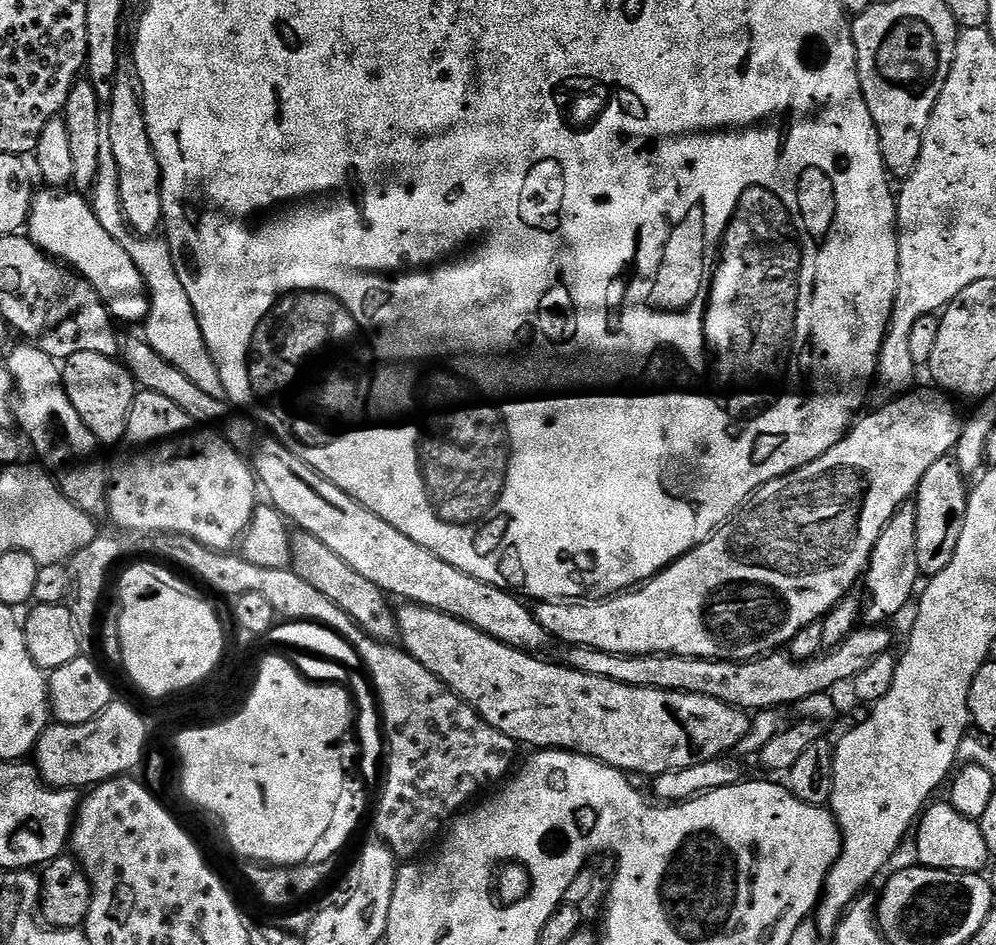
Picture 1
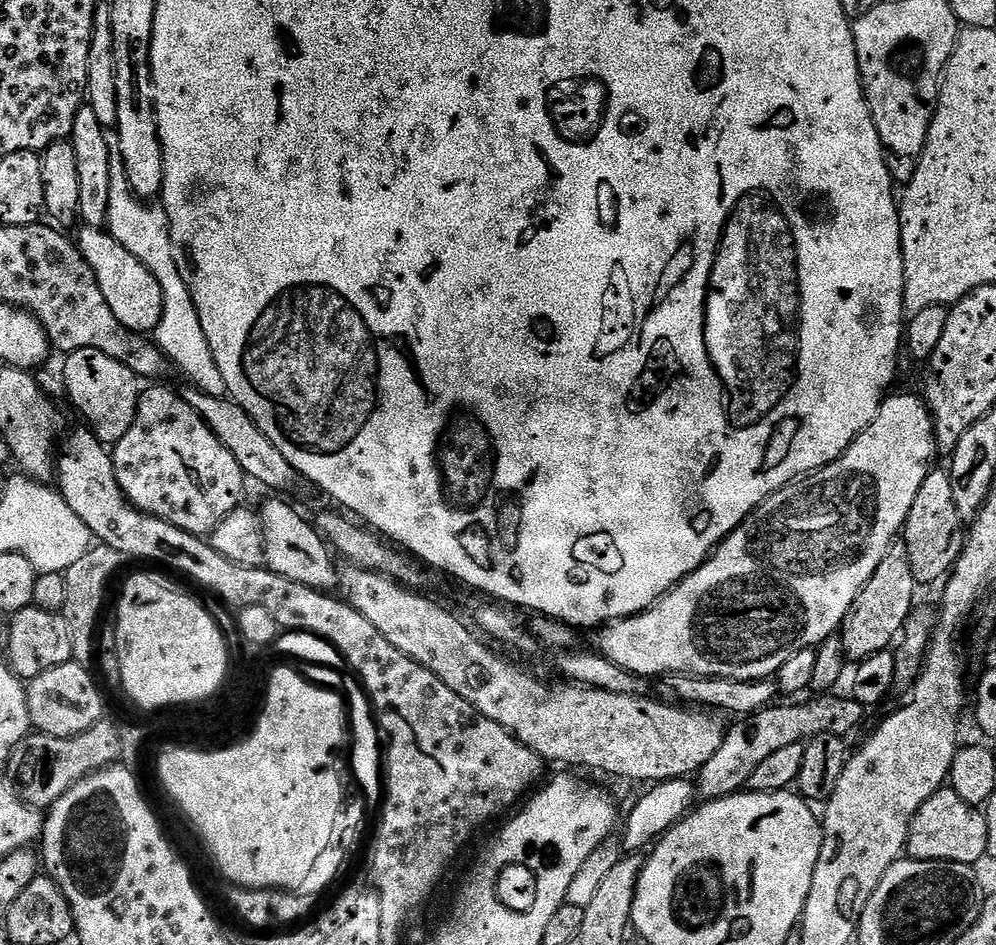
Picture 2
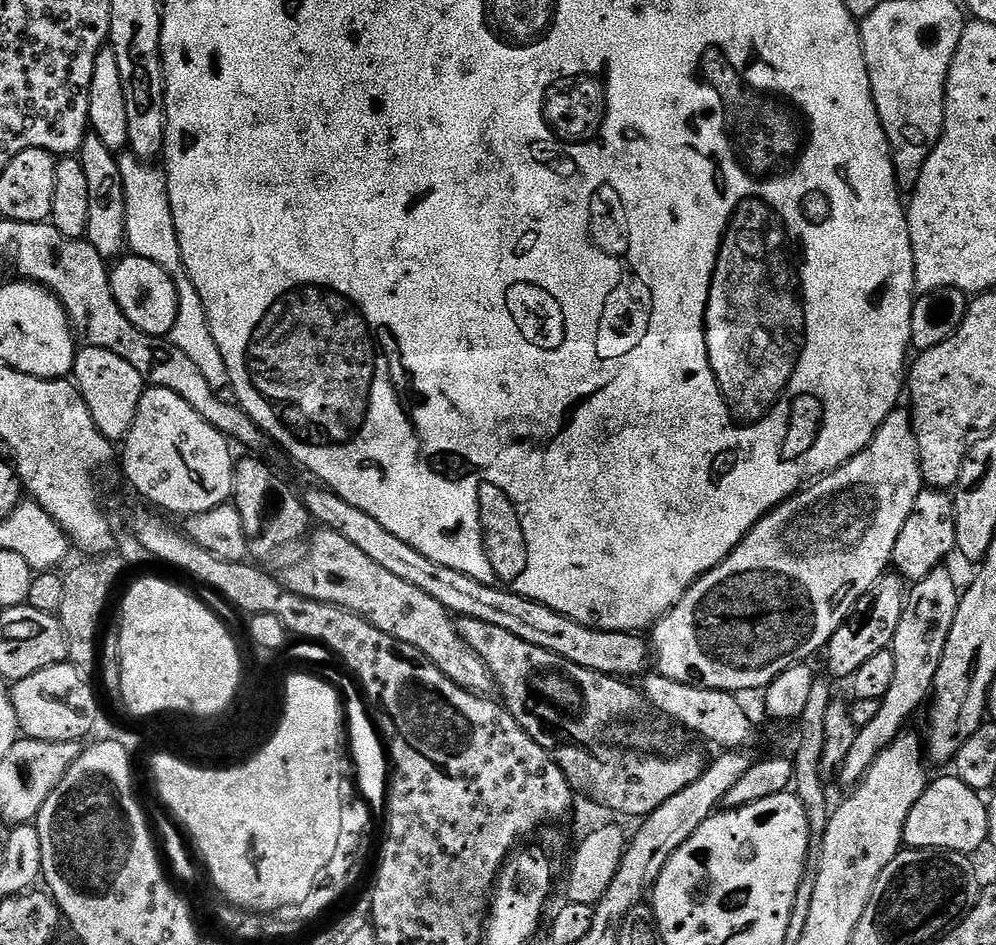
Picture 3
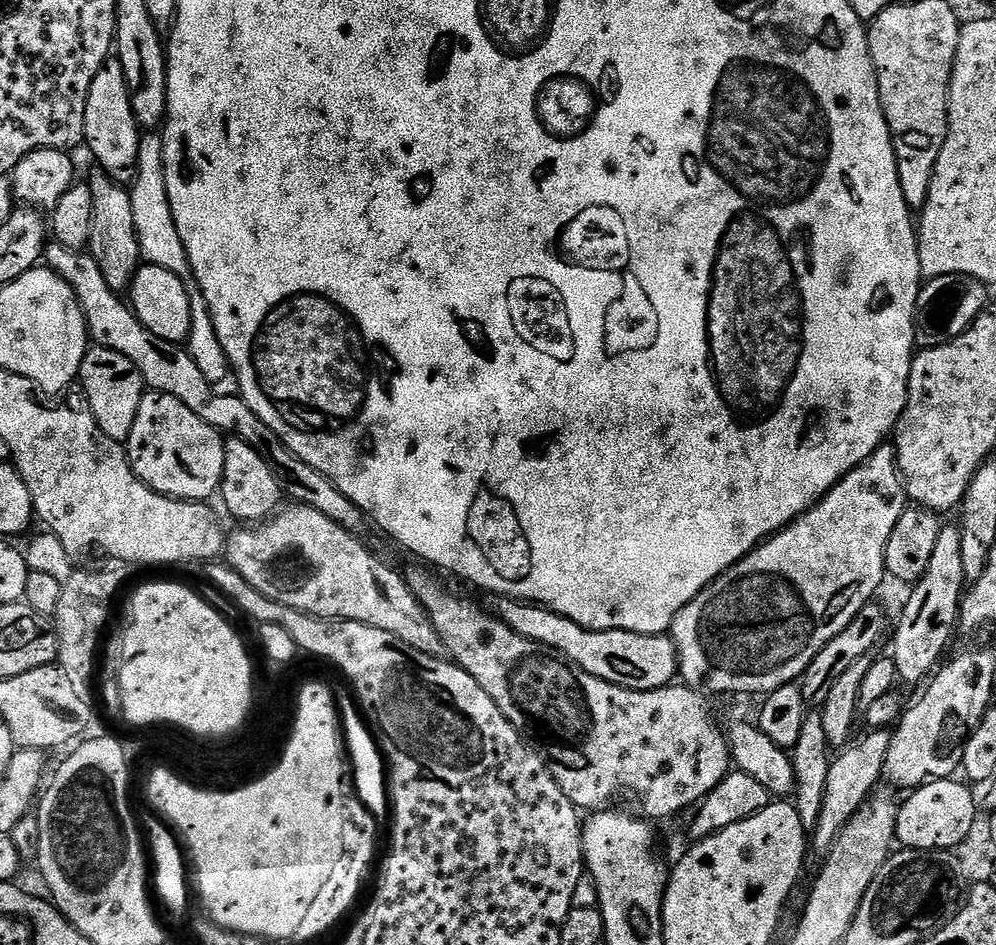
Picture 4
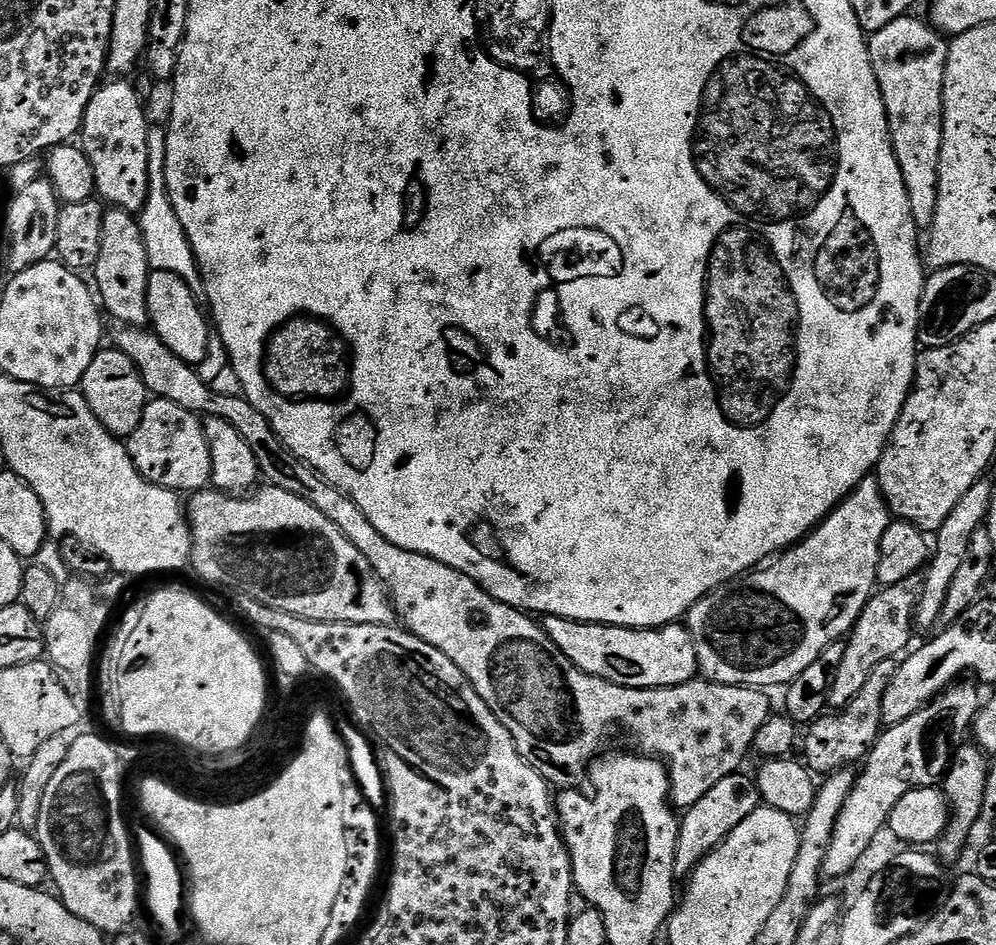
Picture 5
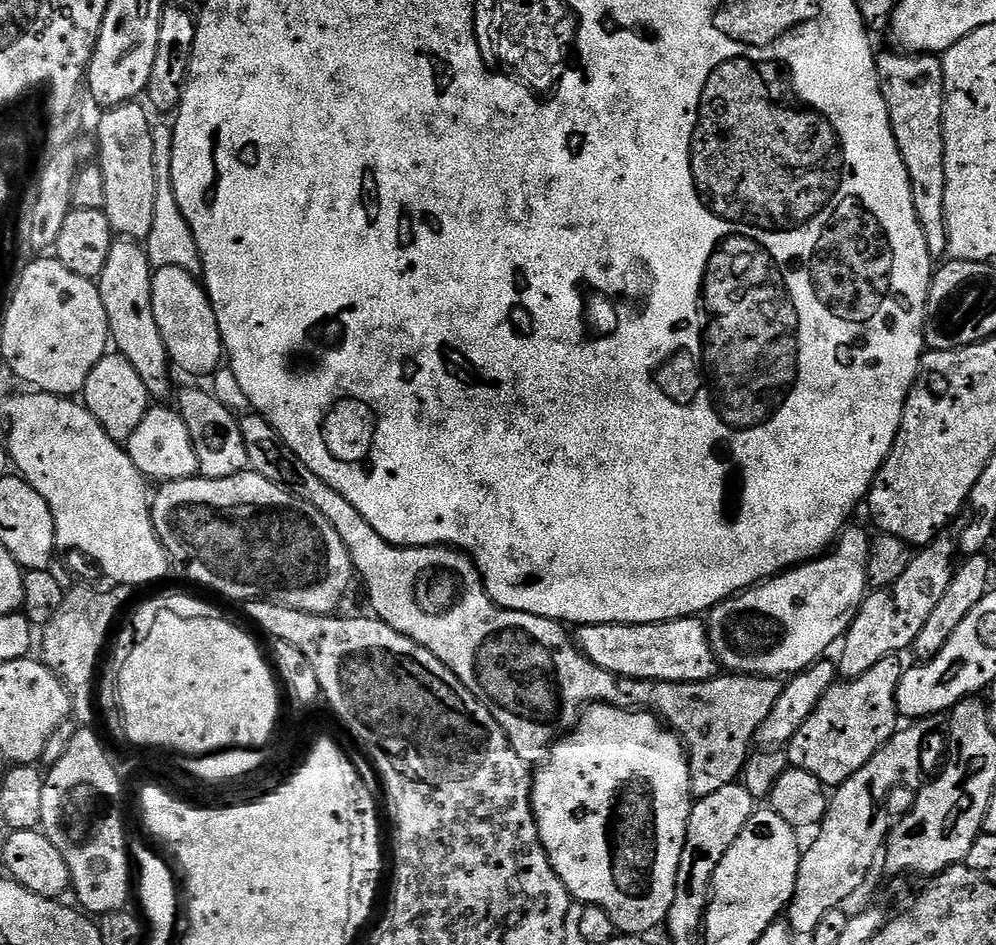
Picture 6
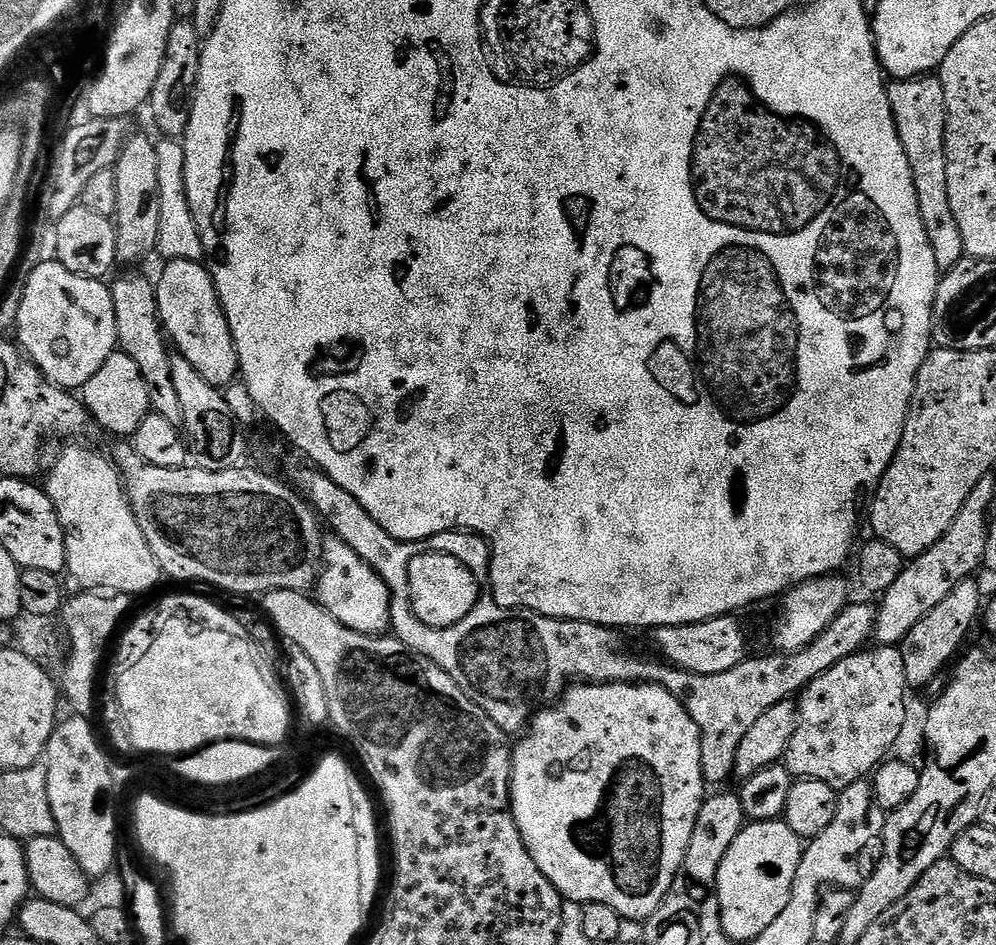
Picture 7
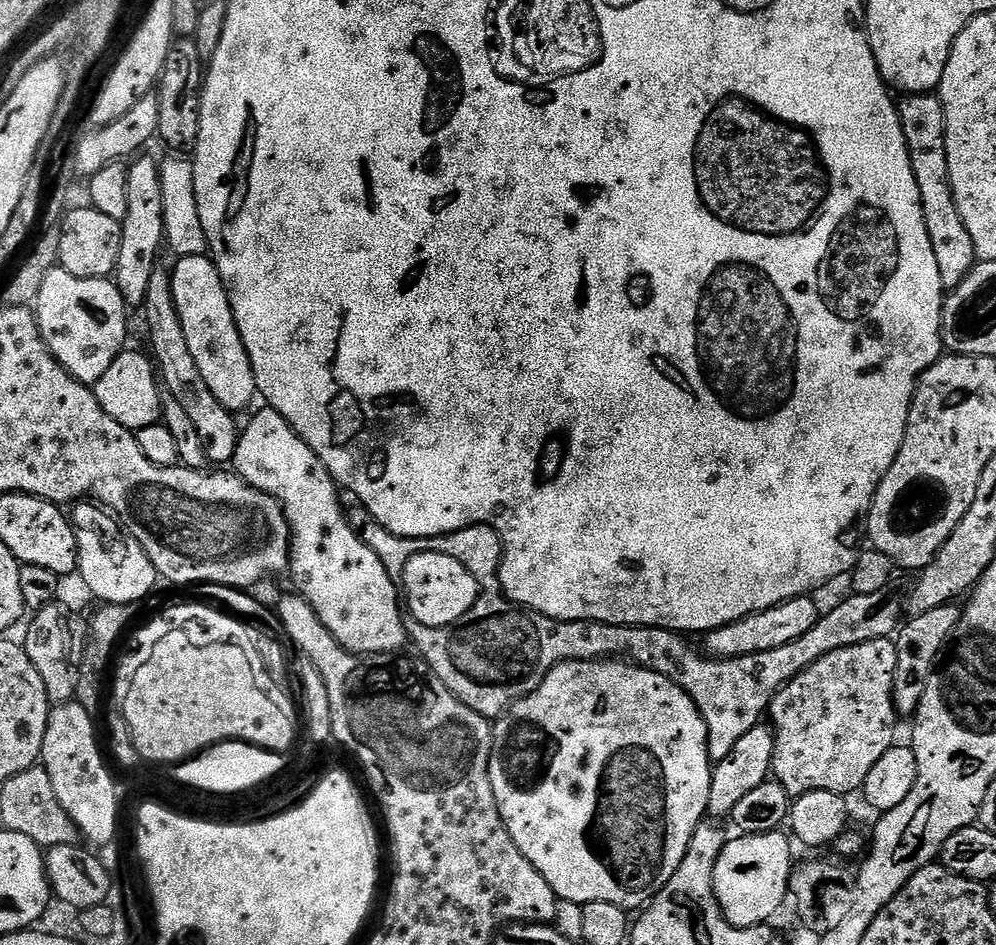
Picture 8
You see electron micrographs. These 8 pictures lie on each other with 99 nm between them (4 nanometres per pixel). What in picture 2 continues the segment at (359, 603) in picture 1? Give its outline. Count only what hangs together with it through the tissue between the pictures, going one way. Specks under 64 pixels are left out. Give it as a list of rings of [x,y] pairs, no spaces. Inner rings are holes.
[[[272,498],[264,505],[259,505],[260,521],[264,531],[264,562],[274,574],[282,574],[282,578],[290,578],[290,582],[298,582],[302,586],[317,588],[319,592],[331,593],[338,584],[338,564],[332,561],[333,549],[327,540],[320,535],[320,529],[311,519],[307,520],[292,504],[287,504],[287,499]]]

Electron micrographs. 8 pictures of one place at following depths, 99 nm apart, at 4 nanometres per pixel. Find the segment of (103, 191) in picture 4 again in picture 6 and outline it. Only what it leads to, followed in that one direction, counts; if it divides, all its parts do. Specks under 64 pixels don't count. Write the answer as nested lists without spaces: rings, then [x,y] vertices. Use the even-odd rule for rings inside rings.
[[[127,238],[113,239],[110,254],[106,257],[106,267],[98,281],[102,306],[106,306],[108,334],[115,351],[125,356],[138,370],[142,386],[146,386],[149,397],[156,402],[164,402],[172,392],[172,372],[174,365],[168,357],[166,342],[162,342],[162,330],[154,318],[152,305],[152,263],[143,243]]]

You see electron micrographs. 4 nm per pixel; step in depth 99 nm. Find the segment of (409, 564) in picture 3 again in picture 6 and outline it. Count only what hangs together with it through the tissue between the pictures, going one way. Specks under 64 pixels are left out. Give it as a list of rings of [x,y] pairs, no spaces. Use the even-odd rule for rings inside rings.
[[[687,616],[681,620],[667,620],[657,624],[585,624],[575,629],[574,639],[580,651],[592,662],[602,666],[602,670],[610,670],[614,674],[635,680],[693,684],[714,679],[722,668],[708,637],[707,623],[694,616]]]

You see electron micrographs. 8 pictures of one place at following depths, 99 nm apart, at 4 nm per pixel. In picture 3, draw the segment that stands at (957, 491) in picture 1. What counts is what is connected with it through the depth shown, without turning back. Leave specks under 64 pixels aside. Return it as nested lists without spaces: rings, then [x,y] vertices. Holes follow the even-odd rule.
[[[921,490],[918,498],[914,498],[914,510],[910,510],[902,534],[898,534],[898,542],[894,542],[891,567],[908,582],[926,578],[935,568],[941,567],[944,559],[956,552],[955,517],[956,505],[947,491]]]

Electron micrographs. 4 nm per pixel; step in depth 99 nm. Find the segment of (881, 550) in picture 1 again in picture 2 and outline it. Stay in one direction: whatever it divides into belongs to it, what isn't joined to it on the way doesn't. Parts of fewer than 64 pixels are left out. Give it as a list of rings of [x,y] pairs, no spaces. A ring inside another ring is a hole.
[[[902,542],[890,545],[886,558],[878,562],[878,570],[874,570],[870,582],[866,582],[866,586],[858,594],[854,606],[850,606],[838,633],[844,644],[845,657],[849,661],[859,662],[879,652],[889,651],[897,637],[903,633],[908,615],[917,603],[916,591],[918,585],[914,578],[914,570],[910,570],[906,546]]]

